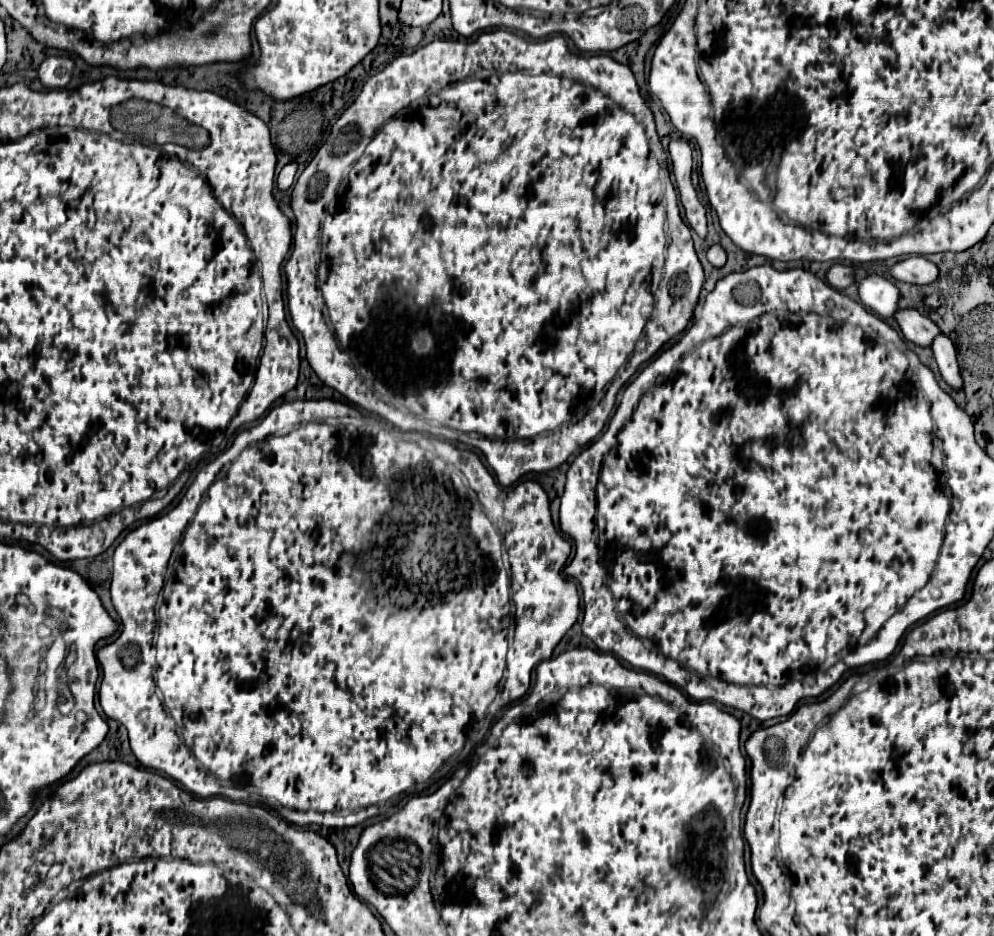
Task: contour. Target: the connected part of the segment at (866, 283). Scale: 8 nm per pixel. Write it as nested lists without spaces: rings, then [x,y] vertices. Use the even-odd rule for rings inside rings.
[[[868,275],[858,283],[858,295],[864,307],[880,317],[892,317],[898,309],[898,289],[880,275]]]

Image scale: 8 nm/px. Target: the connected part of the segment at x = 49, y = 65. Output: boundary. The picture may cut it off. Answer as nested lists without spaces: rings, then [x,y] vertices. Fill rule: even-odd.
[[[50,57],[40,65],[38,77],[46,89],[64,89],[70,83],[72,67],[74,67],[72,59]]]

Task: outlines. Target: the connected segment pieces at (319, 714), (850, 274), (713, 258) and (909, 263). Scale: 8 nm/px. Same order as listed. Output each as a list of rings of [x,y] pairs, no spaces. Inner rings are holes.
[[[312,399],[312,400],[297,400],[294,402],[284,402],[280,406],[275,406],[268,412],[267,416],[258,425],[254,425],[250,428],[244,429],[238,433],[236,441],[232,443],[232,447],[228,451],[224,451],[218,461],[210,467],[206,467],[204,471],[200,471],[200,475],[194,479],[194,483],[186,489],[186,495],[182,497],[182,501],[170,509],[168,513],[162,513],[154,519],[148,519],[144,521],[142,525],[138,525],[136,529],[132,529],[124,539],[122,543],[116,547],[116,551],[113,554],[113,571],[111,576],[110,595],[112,605],[120,617],[120,623],[122,623],[122,631],[120,635],[98,649],[96,657],[102,665],[102,685],[100,685],[100,691],[98,691],[98,699],[100,699],[100,705],[106,713],[106,717],[110,719],[116,719],[120,725],[124,725],[128,729],[128,739],[130,739],[130,747],[136,755],[136,759],[144,765],[144,767],[150,767],[150,769],[156,769],[156,771],[162,771],[166,775],[170,775],[172,779],[176,779],[178,783],[182,783],[186,787],[186,791],[190,793],[196,793],[198,797],[214,797],[214,795],[222,795],[222,797],[228,797],[232,801],[248,801],[248,803],[256,803],[256,805],[268,805],[272,807],[274,811],[280,813],[280,817],[292,825],[310,826],[319,825],[324,827],[334,827],[334,829],[340,829],[340,827],[354,827],[354,825],[360,825],[362,821],[370,819],[374,813],[380,813],[380,803],[382,801],[388,801],[392,797],[399,796],[400,793],[406,793],[410,791],[412,787],[420,785],[420,783],[426,783],[443,764],[445,764],[437,777],[433,781],[448,777],[454,770],[454,765],[461,761],[465,761],[470,757],[474,748],[481,743],[481,739],[485,737],[490,730],[494,715],[512,703],[516,703],[518,699],[522,699],[522,695],[528,691],[530,687],[530,675],[532,675],[532,669],[540,663],[540,661],[546,661],[552,657],[556,645],[560,643],[560,639],[566,635],[566,631],[576,623],[578,619],[578,607],[580,607],[580,599],[578,599],[578,589],[576,589],[576,583],[572,581],[572,585],[568,585],[568,579],[562,575],[562,569],[570,557],[570,543],[560,535],[556,533],[554,529],[554,523],[552,523],[552,515],[550,515],[550,499],[546,495],[546,491],[536,483],[536,481],[528,481],[528,483],[520,483],[518,487],[512,487],[512,489],[504,489],[500,487],[492,473],[488,471],[488,467],[480,461],[480,457],[474,453],[474,451],[460,451],[456,447],[452,447],[448,441],[439,441],[436,435],[432,435],[430,431],[416,431],[416,429],[400,430],[398,427],[394,428],[393,435],[388,431],[380,431],[378,435],[362,435],[362,431],[355,425],[355,419],[360,417],[360,412],[355,407],[352,407],[342,401],[334,399]],[[180,543],[178,547],[178,557],[174,561],[174,573],[172,577],[168,579],[166,587],[164,587],[164,575],[166,575],[166,565],[168,565],[168,559],[174,551],[174,547]],[[504,548],[508,554],[509,565],[505,565],[502,560]],[[158,597],[162,597],[160,601],[160,607],[158,607],[158,645],[156,645],[156,665],[152,665],[152,639],[154,639],[154,627],[156,627],[156,613],[154,613],[154,607],[156,607],[156,601]],[[515,624],[515,635],[513,642],[508,642],[508,629],[510,625]]]
[[[832,265],[826,273],[826,279],[834,289],[842,291],[854,281],[854,271],[852,267],[846,267],[846,265]]]
[[[712,245],[708,251],[706,251],[706,257],[708,261],[714,265],[714,267],[722,267],[726,263],[726,251],[722,245]]]
[[[912,255],[912,257],[906,257],[898,263],[894,263],[890,267],[890,275],[896,281],[914,283],[914,285],[928,285],[938,277],[938,267],[932,261],[928,261],[926,257]]]

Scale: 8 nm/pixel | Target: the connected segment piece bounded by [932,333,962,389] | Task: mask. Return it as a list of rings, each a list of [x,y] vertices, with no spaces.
[[[940,333],[934,337],[932,341],[932,351],[936,357],[936,363],[940,367],[940,373],[944,377],[946,383],[950,383],[952,387],[960,389],[962,387],[962,377],[960,377],[960,369],[958,369],[958,361],[956,361],[956,347],[950,341],[948,335]]]

